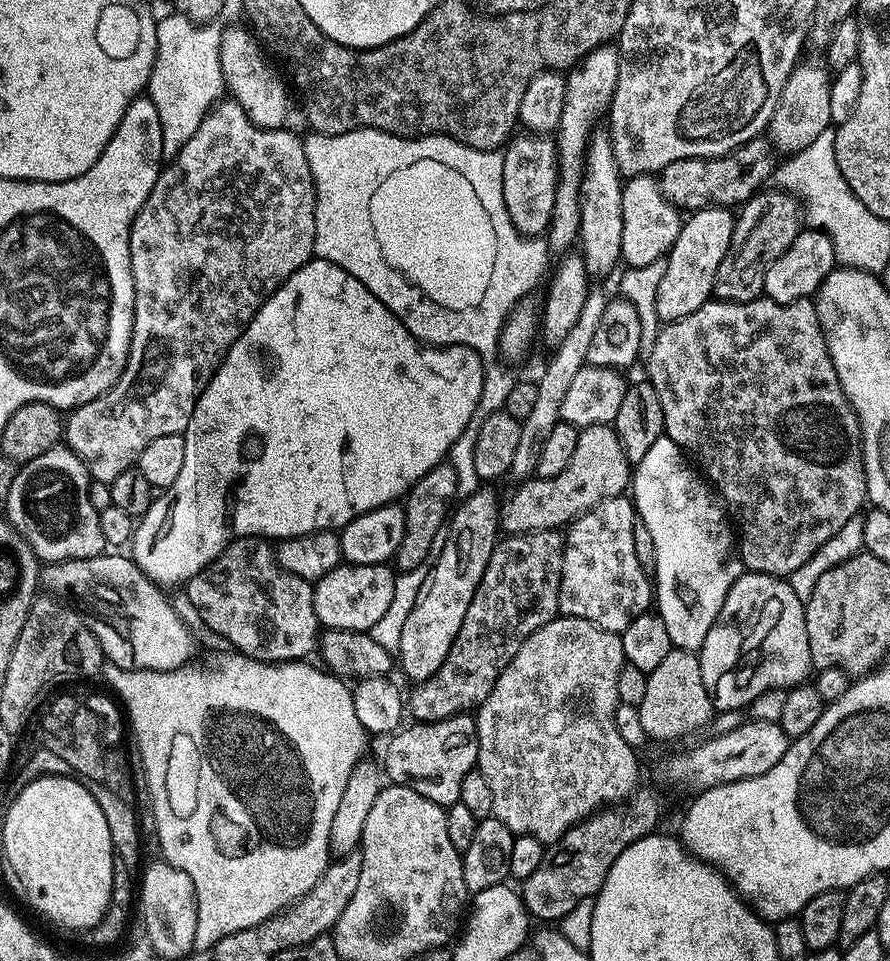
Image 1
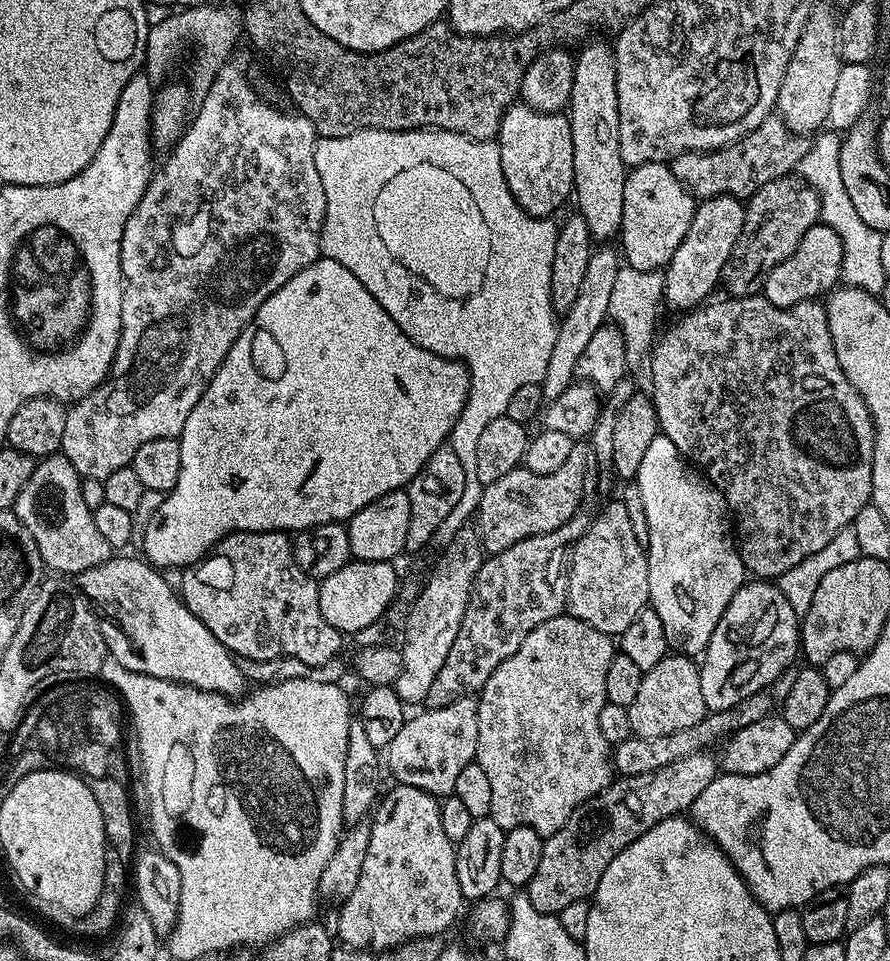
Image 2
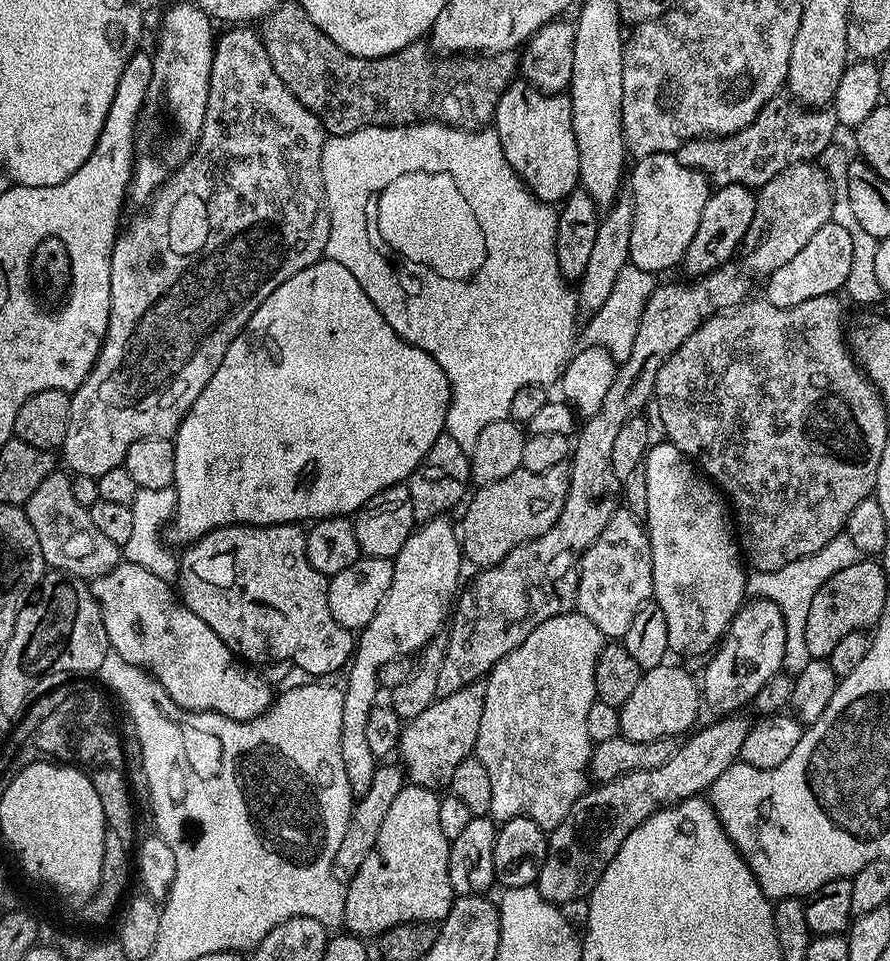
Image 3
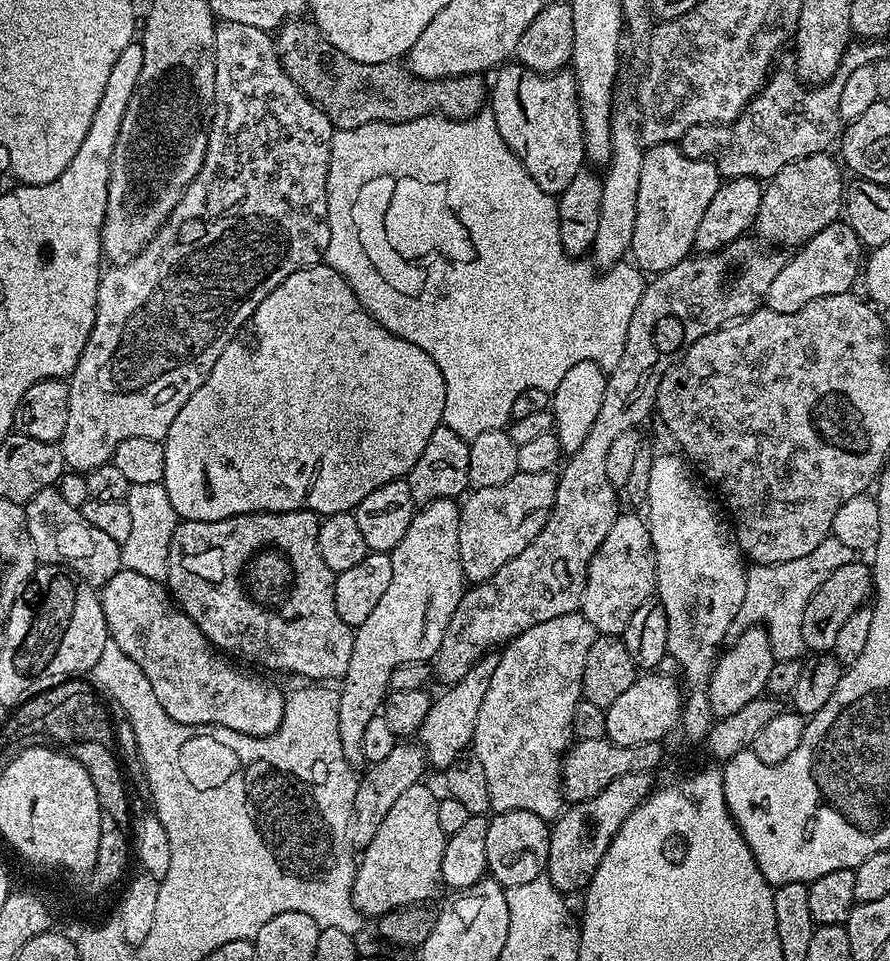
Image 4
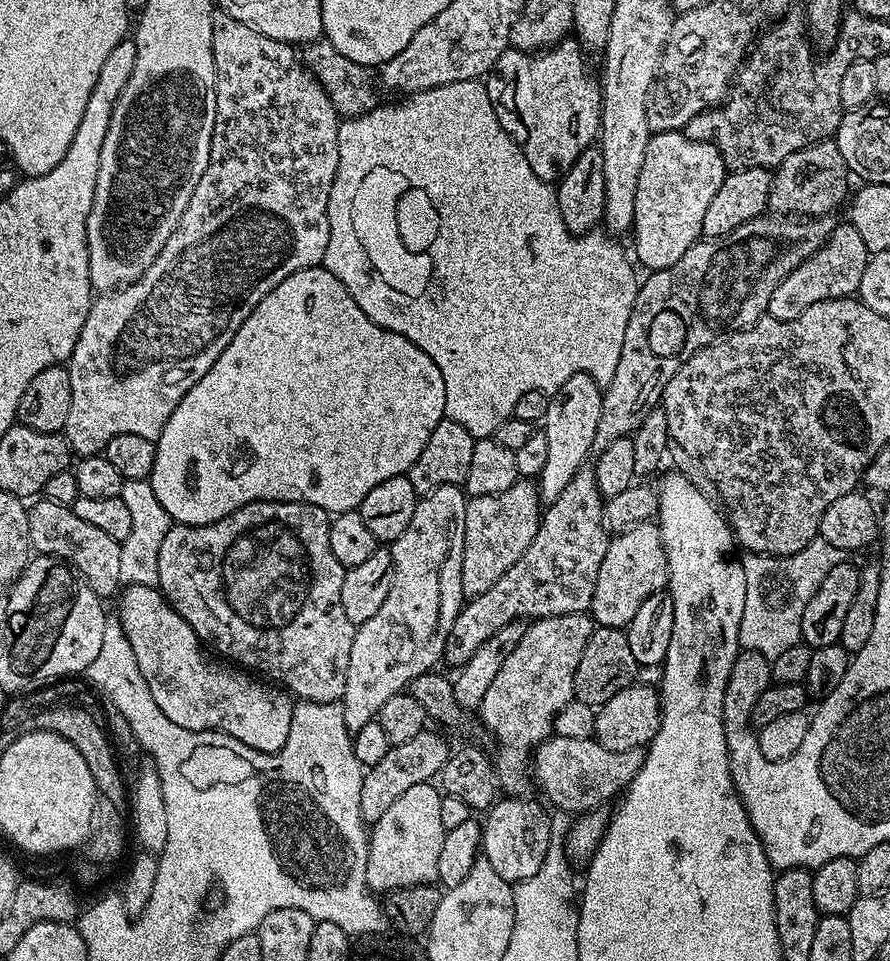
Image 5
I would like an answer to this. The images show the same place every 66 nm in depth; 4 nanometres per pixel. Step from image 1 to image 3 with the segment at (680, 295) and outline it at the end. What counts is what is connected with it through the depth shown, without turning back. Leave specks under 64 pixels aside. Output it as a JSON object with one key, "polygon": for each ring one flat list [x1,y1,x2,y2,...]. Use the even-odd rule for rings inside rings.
{"polygon":[[726,184,717,187,709,195,706,206,702,210,702,218,698,222,698,230,694,230,694,238,690,238,690,246,682,261,682,268,689,272,689,277,704,276,729,263,732,256,744,243,746,230,750,230,750,218,754,218,756,209,756,192,743,188,740,184]]}

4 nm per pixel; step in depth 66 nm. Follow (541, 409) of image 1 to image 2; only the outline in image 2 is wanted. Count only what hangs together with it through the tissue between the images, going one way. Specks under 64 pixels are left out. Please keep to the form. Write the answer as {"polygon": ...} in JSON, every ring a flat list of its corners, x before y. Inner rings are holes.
{"polygon":[[600,246,593,251,590,263,586,265,582,286,578,289,578,298,574,298,574,306,570,306,559,321,554,350,550,354,550,366,546,366,542,381,545,401,558,398,562,390,573,384,582,350,586,350,590,338,594,338,594,330,598,330,609,319,610,294,614,294,614,282,618,278,618,270,622,267,622,256,615,247,608,247,612,246]]}

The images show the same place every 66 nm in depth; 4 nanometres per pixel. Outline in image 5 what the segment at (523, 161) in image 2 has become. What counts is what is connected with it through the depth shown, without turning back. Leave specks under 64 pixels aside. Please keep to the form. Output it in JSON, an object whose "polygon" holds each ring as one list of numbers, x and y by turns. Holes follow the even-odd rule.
{"polygon":[[572,38,561,40,551,50,539,52,519,52,516,48,509,47,486,77,490,102,494,106,494,114,498,114,502,130,510,134,522,154,526,154,530,170,534,170,538,178,549,182,560,181,570,166,578,162,578,154,593,147,600,135,600,85,597,77,588,73,588,64,584,61,583,54,585,55,581,45]]}

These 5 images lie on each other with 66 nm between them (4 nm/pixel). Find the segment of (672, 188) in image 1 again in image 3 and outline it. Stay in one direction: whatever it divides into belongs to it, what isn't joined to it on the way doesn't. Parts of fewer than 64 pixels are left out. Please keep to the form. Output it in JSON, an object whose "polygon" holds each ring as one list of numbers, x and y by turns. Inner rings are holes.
{"polygon":[[778,94,770,102,762,106,750,123,742,130,738,130,733,136,702,136,698,140,688,140,674,154,682,166,688,166,690,170,698,170,707,176,713,185,740,184,743,188,758,190,774,174,782,174,792,164,815,161,824,153,825,149,833,147,838,131,836,116,832,110,817,110,805,108,796,103,787,95]]}

